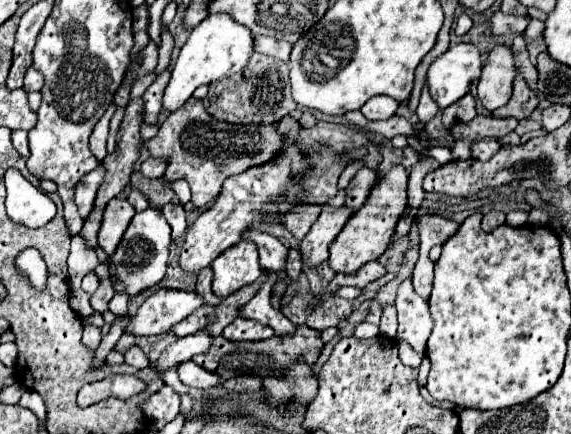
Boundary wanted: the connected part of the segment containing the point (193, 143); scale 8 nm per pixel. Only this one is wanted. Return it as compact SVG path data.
M190 98L180 110L168 114L164 124L160 126L158 134L144 142L156 158L170 158L164 178L186 180L192 188L192 204L204 206L218 198L222 190L222 182L230 174L240 174L252 166L268 164L276 160L284 152L284 138L276 130L276 124L230 124L216 118L210 118L204 104L196 98Z

